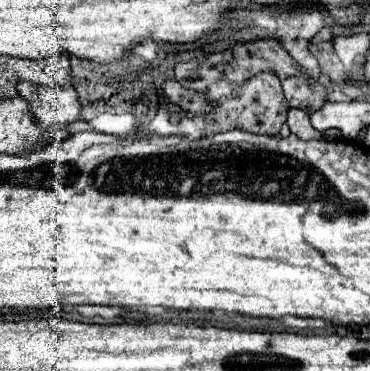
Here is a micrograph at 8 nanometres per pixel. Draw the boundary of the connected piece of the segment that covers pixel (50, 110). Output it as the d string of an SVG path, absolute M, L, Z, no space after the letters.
M18 82L18 94L30 104L30 112L44 128L62 126L78 120L80 102L74 88Z

